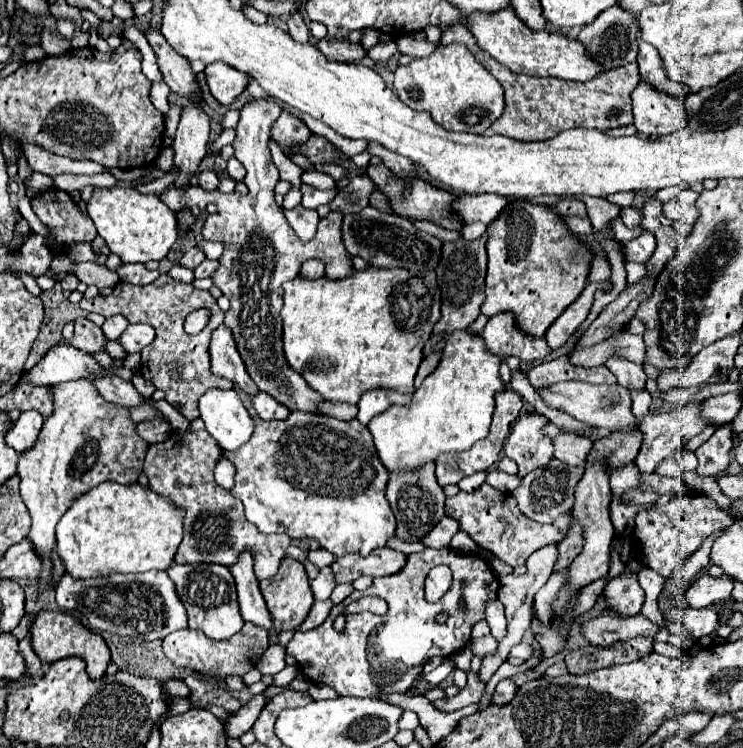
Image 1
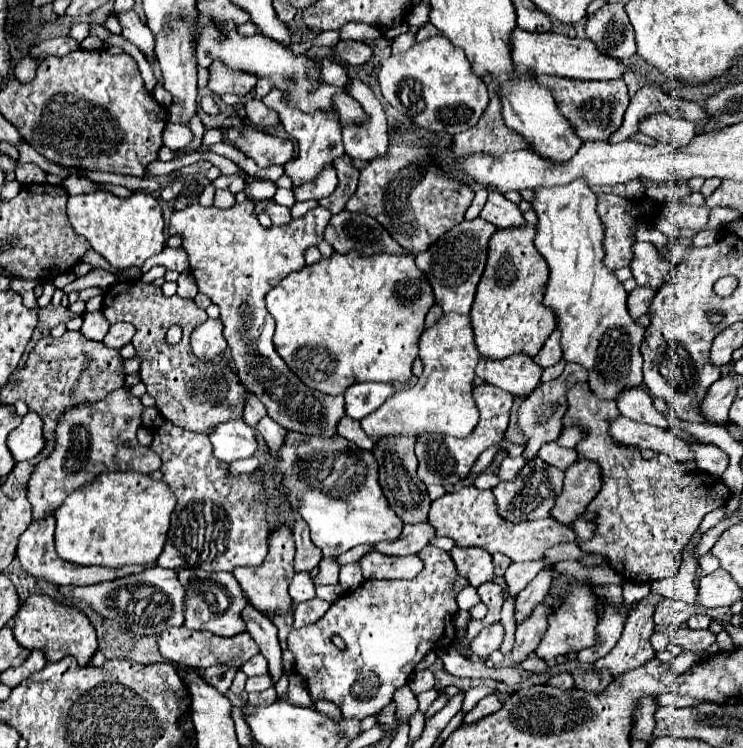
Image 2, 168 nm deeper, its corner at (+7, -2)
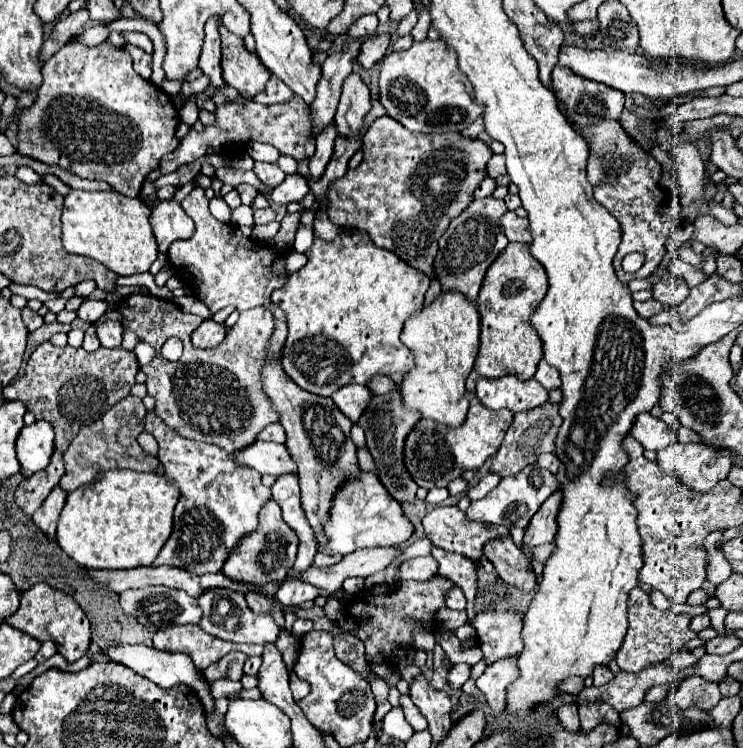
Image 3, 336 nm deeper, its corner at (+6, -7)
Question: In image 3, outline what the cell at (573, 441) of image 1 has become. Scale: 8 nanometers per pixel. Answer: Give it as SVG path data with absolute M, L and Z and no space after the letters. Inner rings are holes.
M542 453L538 457L538 465L552 471L552 473L558 473L558 467L560 467L560 459L556 453Z

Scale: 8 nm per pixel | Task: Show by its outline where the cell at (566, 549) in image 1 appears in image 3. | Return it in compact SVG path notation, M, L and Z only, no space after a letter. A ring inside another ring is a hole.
M482 611L476 615L472 627L480 635L480 649L488 663L494 663L502 657L512 657L522 651L522 623L524 613L520 611Z

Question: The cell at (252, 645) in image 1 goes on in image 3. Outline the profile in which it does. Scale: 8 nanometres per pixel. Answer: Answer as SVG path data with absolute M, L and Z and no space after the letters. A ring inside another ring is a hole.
M170 625L160 629L154 635L154 647L160 651L190 655L198 671L204 671L208 665L220 661L230 651L242 651L248 657L262 655L262 645L238 645L220 641L218 637L204 633L198 625Z

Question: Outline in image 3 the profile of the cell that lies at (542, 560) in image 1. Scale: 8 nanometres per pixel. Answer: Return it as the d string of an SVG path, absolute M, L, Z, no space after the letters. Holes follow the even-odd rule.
M462 625L462 627L458 627L454 633L456 633L456 637L458 637L462 643L468 643L468 641L476 641L476 643L480 643L476 631L474 631L470 625Z

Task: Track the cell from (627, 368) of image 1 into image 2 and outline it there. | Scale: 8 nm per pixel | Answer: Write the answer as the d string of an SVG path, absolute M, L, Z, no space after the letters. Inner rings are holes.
M639 388L639 390L625 390L619 396L617 406L619 406L619 412L625 418L633 420L633 422L651 424L651 426L661 428L661 430L669 428L669 422L653 408L653 400L643 388Z

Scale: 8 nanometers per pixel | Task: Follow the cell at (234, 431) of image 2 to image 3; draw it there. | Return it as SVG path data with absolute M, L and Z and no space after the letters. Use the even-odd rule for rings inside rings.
M254 441L252 445L236 451L232 459L236 459L236 463L240 465L256 469L258 473L270 473L270 475L296 473L296 463L288 455L288 449L280 443Z

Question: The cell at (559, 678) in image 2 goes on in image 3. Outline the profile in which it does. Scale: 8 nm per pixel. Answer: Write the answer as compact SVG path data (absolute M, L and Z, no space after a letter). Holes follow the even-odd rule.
M576 703L562 705L562 707L558 709L558 715L560 715L562 725L564 725L568 731L578 731L578 729L580 729L580 721L578 721L578 705L576 705Z

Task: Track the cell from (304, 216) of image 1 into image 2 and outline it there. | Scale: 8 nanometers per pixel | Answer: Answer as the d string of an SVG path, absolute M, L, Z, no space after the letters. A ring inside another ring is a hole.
M269 204L269 206L265 206L265 212L267 212L267 216L273 220L275 226L287 224L287 222L291 220L289 208L285 208L285 206L281 206L281 204Z

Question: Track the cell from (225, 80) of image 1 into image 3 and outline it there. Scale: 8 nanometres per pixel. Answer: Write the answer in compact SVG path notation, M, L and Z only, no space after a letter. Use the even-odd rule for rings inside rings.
M220 27L222 33L222 75L226 85L238 89L244 97L254 97L264 91L270 71L260 63L258 55L248 53L244 41Z

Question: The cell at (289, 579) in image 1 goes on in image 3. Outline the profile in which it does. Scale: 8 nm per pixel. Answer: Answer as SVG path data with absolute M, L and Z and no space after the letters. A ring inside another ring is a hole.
M270 499L262 511L260 511L260 525L254 533L246 535L242 539L242 543L238 543L238 547L234 549L234 553L228 557L228 561L224 563L222 573L228 575L230 579L236 579L236 583L280 583L286 579L286 573L290 571L290 567L294 565L294 557L296 557L296 549L298 549L298 537L296 533L284 523L282 519L282 511L280 507L274 503L274 499ZM266 549L274 549L278 553L278 563L272 565L272 571L266 571L268 567L262 561L262 555Z

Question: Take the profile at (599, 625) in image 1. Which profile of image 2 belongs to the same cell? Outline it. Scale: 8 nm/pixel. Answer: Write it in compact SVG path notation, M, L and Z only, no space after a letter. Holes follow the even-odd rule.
M691 628L677 630L673 638L683 650L691 650L691 652L707 650L715 642L715 634L711 630L691 630Z

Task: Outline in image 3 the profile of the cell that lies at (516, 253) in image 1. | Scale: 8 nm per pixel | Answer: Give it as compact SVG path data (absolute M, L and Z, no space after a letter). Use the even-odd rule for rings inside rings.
M508 243L508 247L488 267L482 289L476 299L480 311L480 351L474 369L480 377L496 379L508 373L530 379L536 373L536 365L544 355L540 335L536 335L530 317L548 289L548 277L544 267L530 255L530 247L524 243Z

